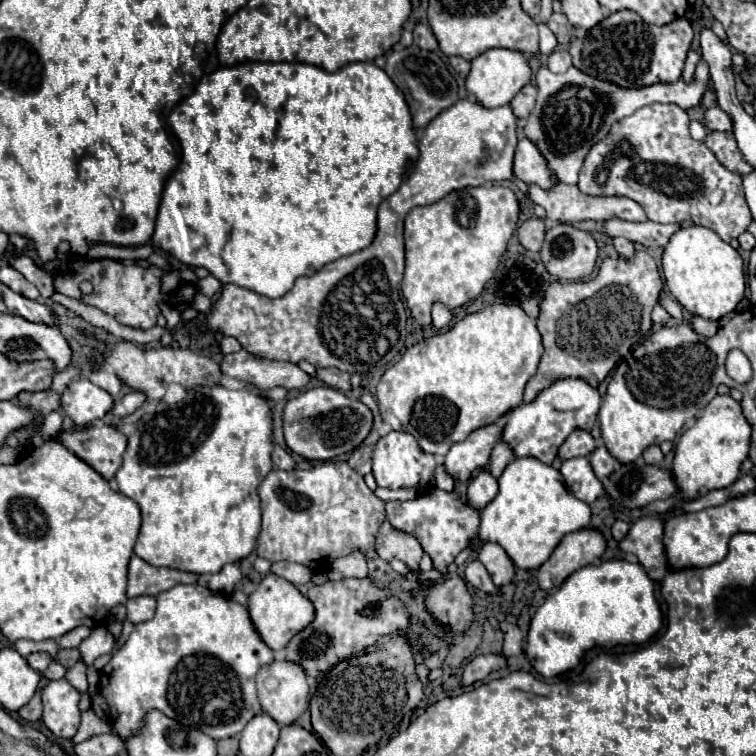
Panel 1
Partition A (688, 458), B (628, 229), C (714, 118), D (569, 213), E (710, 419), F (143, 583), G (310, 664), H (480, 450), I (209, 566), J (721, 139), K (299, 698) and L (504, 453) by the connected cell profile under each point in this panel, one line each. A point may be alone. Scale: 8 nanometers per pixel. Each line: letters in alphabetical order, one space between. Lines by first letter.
A E
B
C
D
F
G
H
I
J
K
L

